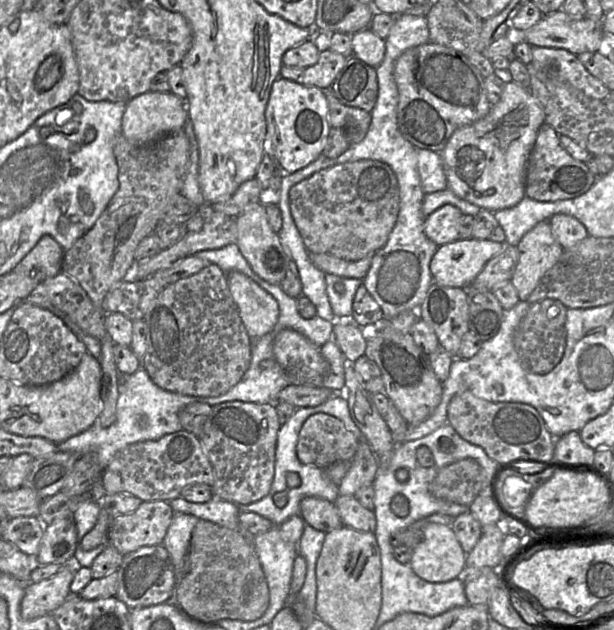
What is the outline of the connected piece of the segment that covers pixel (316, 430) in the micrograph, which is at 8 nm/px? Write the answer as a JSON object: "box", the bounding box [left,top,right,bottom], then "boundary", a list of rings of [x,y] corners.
{"box":[296,413,359,469],"boundary":[[[323,413],[310,416],[302,425],[296,454],[302,464],[327,469],[340,462],[350,462],[359,440],[339,419]]]}

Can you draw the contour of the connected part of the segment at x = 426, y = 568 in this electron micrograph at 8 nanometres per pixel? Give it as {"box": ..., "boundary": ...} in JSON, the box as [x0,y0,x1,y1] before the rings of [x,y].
{"box":[410,523,467,582],"boundary":[[[429,523],[420,530],[424,539],[412,550],[410,567],[421,579],[447,582],[463,575],[467,554],[450,526]]]}

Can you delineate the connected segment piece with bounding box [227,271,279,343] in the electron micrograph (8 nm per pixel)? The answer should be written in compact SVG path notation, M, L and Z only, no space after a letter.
M238 271L228 273L227 282L251 343L271 332L279 317L278 303L274 297Z

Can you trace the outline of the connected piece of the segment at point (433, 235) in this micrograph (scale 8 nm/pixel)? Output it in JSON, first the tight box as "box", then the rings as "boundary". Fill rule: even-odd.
{"box":[424,204,461,246],"boundary":[[[446,204],[432,212],[425,218],[424,233],[437,246],[447,244],[459,239],[459,220],[461,211]]]}

